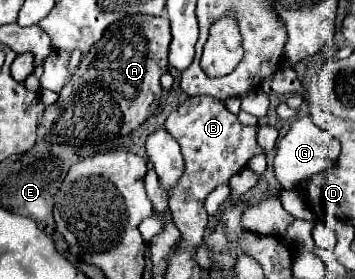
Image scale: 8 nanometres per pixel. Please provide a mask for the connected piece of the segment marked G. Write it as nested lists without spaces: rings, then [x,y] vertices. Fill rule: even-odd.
[[[309,115],[299,117],[297,121],[293,121],[291,129],[287,131],[287,135],[279,141],[277,145],[277,157],[275,157],[275,177],[281,183],[283,189],[297,189],[299,183],[315,173],[325,171],[327,167],[331,167],[335,163],[335,159],[339,157],[339,141],[333,139],[327,131],[319,129]]]

